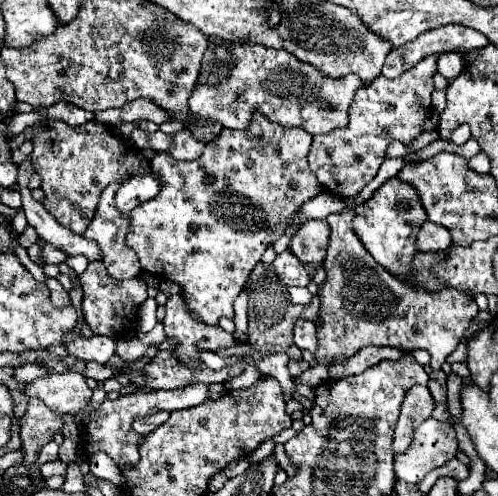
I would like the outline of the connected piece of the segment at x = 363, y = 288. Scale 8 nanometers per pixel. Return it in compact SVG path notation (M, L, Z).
M351 207L331 213L327 223L331 227L331 241L327 247L327 259L323 263L327 279L317 293L321 299L317 327L319 349L315 355L319 363L331 361L335 355L351 357L367 345L387 345L403 351L427 349L431 353L433 371L439 371L459 345L469 323L477 317L479 309L475 301L457 289L445 289L437 293L417 287L413 289L411 285L389 275L383 265L373 261L359 237L355 237Z

